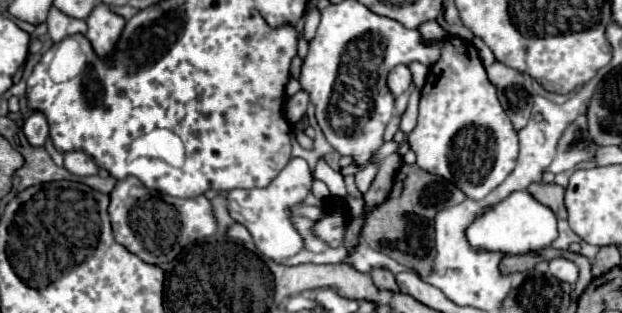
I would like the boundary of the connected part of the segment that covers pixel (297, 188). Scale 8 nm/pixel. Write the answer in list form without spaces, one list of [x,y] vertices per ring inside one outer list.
[[[292,159],[268,187],[230,191],[228,213],[234,221],[242,223],[252,233],[256,247],[264,255],[276,259],[276,263],[282,263],[302,249],[302,237],[290,223],[290,207],[304,201],[310,189],[312,189],[312,175],[308,163],[304,159]]]

